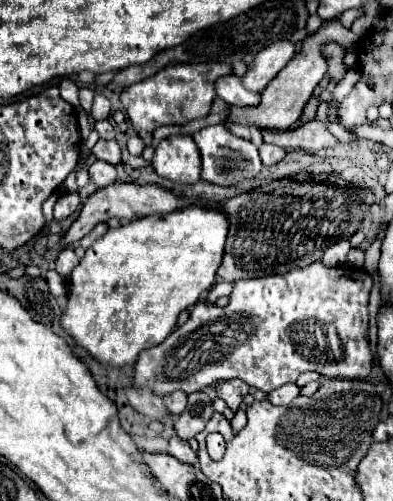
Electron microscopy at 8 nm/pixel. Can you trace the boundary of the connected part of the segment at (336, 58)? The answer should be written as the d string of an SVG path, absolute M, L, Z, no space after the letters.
M327 43L327 45L323 45L323 57L327 61L329 75L335 81L343 79L343 55L345 55L345 49L339 43Z

